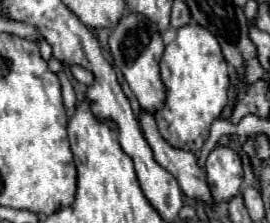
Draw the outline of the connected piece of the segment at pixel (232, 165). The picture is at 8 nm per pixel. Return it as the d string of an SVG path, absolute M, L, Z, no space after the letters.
M217 145L205 161L205 175L215 201L227 203L241 191L243 183L243 167L239 153L231 147Z

